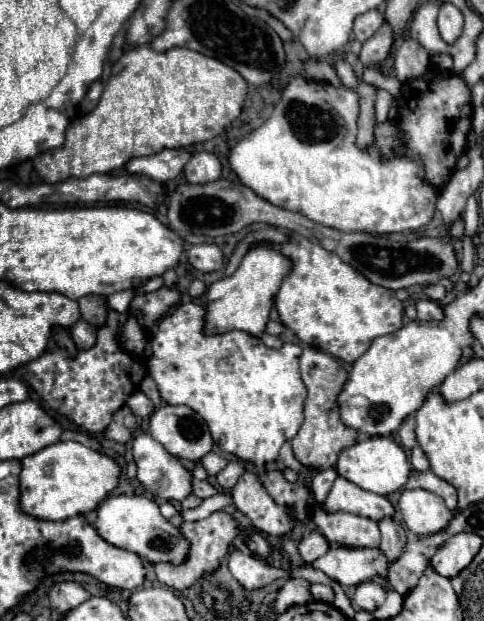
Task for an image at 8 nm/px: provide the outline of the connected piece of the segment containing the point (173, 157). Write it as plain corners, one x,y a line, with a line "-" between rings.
165,148
157,154
151,154
151,156
143,156
143,158
133,158
125,170
129,174
145,174
157,182
169,182
169,180
175,180
185,164
189,162
193,154
183,150
183,148

